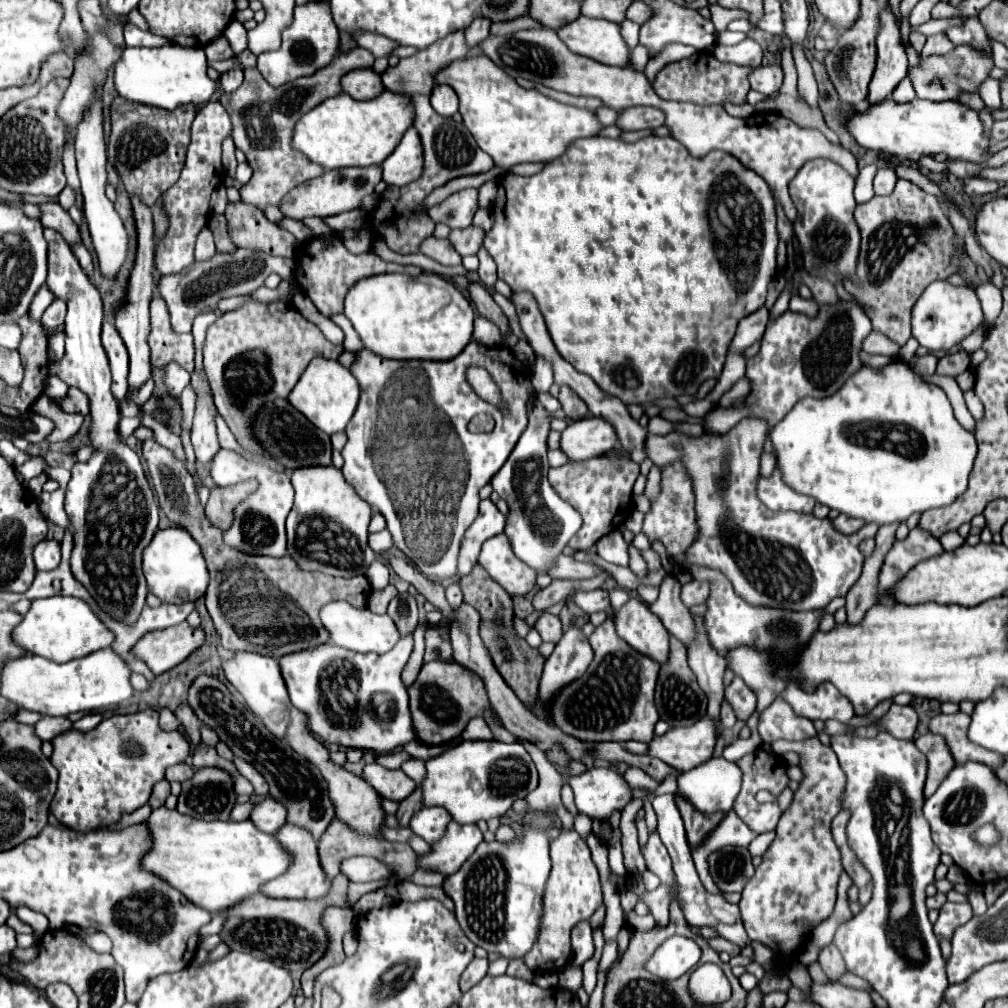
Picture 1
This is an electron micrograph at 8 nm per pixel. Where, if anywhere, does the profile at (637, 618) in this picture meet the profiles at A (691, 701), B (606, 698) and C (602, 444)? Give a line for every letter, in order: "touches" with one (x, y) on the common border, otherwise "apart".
A: touches (668, 650)
B: touches (631, 645)
C: apart

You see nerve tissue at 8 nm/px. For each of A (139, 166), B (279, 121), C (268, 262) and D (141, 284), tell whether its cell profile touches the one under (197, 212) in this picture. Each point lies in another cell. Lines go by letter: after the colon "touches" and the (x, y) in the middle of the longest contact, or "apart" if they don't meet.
A: touches (185, 156)
B: touches (228, 114)
C: touches (171, 274)
D: touches (154, 256)

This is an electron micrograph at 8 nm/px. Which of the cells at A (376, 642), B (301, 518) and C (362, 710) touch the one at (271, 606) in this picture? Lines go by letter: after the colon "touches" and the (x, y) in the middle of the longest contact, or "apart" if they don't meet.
A: touches (335, 600)
B: touches (320, 571)
C: touches (303, 649)

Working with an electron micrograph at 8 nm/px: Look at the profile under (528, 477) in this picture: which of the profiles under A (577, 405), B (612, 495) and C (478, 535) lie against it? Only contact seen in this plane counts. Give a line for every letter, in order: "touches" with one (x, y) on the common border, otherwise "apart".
A: touches (564, 413)
B: touches (565, 501)
C: touches (504, 524)

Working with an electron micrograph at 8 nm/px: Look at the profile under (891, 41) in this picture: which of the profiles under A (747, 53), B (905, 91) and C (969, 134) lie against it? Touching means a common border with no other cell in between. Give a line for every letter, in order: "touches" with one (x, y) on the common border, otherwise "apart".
A: apart
B: touches (895, 87)
C: touches (880, 101)

